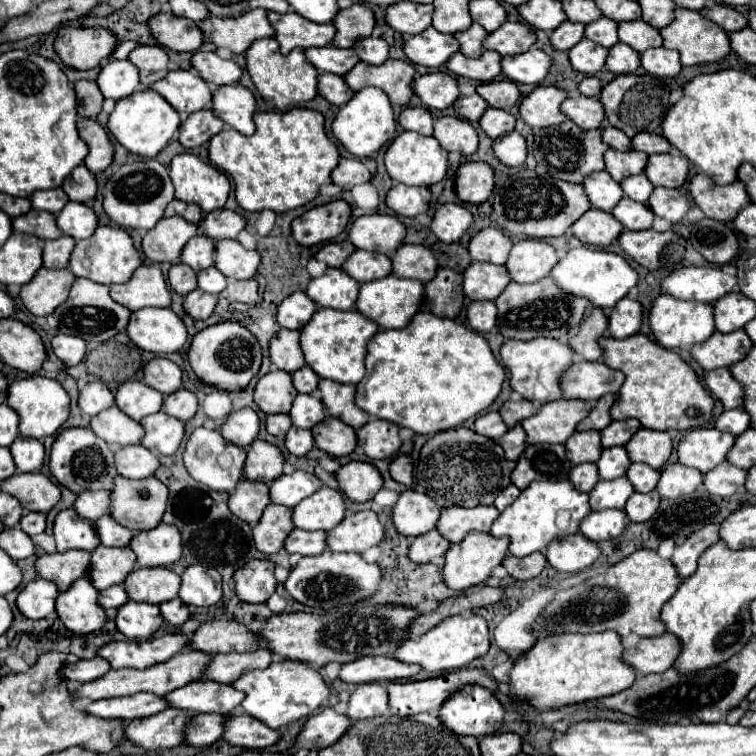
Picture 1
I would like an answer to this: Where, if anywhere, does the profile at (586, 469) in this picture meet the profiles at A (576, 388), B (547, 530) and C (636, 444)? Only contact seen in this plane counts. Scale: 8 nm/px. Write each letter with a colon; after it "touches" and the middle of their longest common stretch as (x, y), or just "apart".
A: apart
B: touches (576, 487)
C: apart

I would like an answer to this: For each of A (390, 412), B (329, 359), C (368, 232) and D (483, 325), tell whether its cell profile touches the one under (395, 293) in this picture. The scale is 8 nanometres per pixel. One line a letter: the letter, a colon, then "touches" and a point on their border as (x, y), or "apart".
A: touches (405, 326)
B: touches (368, 318)
C: apart
D: apart

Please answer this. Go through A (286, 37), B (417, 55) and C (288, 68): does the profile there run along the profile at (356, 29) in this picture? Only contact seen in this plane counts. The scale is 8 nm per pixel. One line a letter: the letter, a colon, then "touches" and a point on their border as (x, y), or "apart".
A: touches (335, 32)
B: apart
C: apart

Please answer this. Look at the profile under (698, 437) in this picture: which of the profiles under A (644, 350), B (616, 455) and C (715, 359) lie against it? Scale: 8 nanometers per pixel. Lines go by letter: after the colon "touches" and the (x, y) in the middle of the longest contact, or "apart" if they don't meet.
A: touches (699, 427)
B: apart
C: apart

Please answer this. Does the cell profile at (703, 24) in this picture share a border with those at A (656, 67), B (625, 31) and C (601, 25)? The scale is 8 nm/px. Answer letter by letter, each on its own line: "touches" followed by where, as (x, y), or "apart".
A: touches (674, 50)
B: touches (661, 37)
C: apart

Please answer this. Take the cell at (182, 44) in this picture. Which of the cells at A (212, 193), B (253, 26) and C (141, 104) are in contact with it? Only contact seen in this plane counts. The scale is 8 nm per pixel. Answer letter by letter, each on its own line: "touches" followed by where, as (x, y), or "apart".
A: apart
B: touches (201, 31)
C: apart

